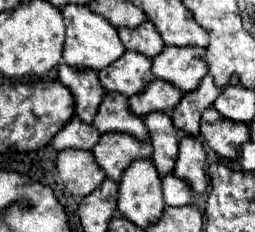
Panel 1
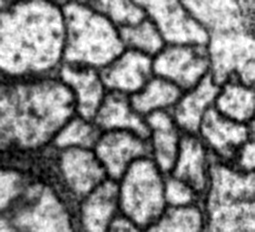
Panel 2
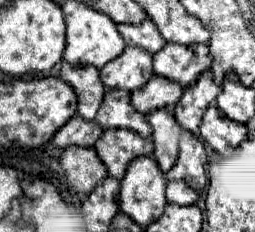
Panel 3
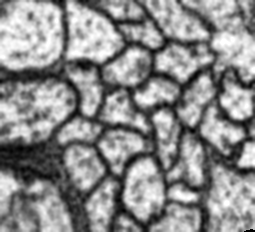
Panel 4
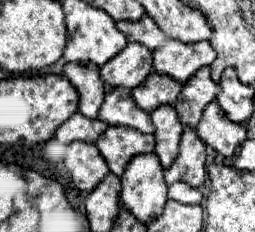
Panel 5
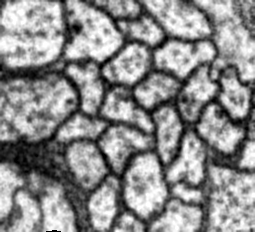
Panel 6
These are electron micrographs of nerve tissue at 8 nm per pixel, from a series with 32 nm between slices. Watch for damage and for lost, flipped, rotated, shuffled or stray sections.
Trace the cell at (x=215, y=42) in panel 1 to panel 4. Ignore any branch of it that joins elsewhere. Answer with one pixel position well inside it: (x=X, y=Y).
(x=236, y=50)

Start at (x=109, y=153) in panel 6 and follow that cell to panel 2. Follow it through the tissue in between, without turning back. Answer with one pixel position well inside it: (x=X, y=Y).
(x=116, y=150)

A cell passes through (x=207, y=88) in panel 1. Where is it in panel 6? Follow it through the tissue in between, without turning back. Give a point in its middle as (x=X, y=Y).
(x=199, y=91)

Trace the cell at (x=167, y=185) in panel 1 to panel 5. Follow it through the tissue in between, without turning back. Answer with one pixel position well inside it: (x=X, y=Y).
(x=187, y=195)

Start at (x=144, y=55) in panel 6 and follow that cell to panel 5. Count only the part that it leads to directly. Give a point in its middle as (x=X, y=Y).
(x=129, y=68)

